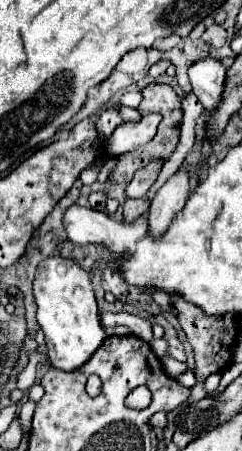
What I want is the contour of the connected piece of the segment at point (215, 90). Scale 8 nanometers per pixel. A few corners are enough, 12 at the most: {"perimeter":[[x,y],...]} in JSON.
{"perimeter":[[213,57],[189,67],[193,93],[205,111],[215,109],[225,67]]}

